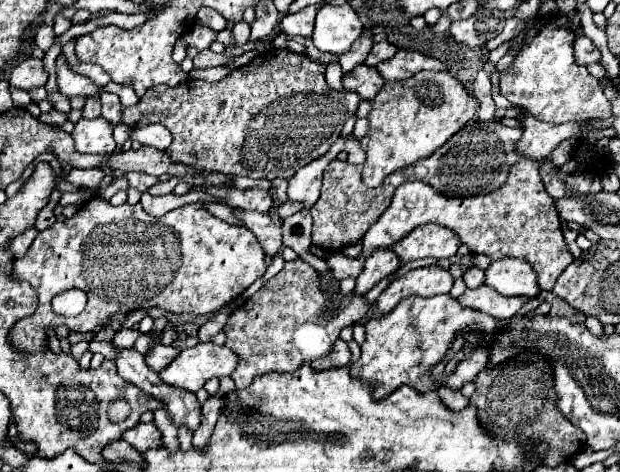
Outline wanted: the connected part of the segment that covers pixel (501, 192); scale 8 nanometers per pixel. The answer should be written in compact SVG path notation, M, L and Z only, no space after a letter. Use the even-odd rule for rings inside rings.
M519 158L511 166L507 182L485 196L479 194L471 198L447 198L433 186L419 180L401 184L395 190L387 212L363 236L363 256L377 248L389 248L393 242L399 242L403 236L407 236L413 228L429 222L449 228L461 240L461 244L469 246L473 254L485 254L493 260L529 260L535 266L543 290L551 290L563 270L575 260L563 238L561 218L553 206L553 198L543 186L537 160Z

